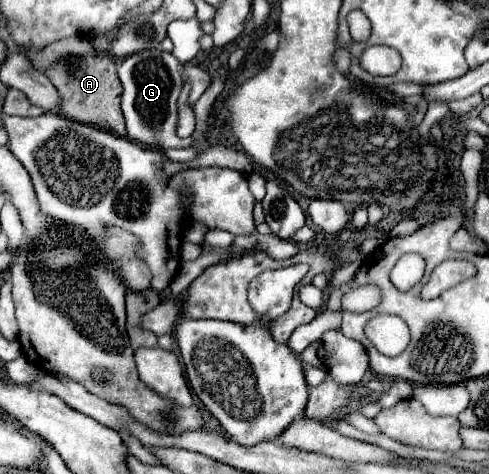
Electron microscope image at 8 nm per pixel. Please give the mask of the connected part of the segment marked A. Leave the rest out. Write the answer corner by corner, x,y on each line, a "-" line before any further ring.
96,54
96,56
68,56
60,62
52,64
44,74
52,80
52,84
58,88
62,102
58,114
76,120
94,124
102,130
110,130
118,136
126,136
124,128
124,116
120,110
120,94
122,84
116,76
116,64
106,58
108,54

